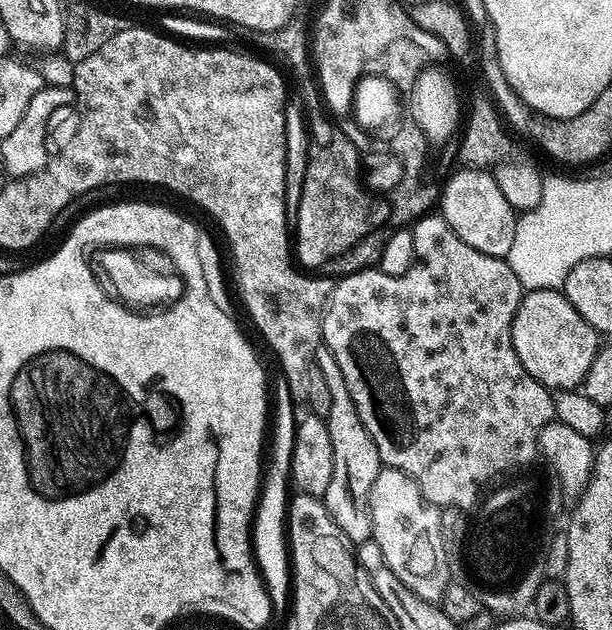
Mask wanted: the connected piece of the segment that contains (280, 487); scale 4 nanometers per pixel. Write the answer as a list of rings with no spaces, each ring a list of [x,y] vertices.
[[[280,392],[279,398],[273,401],[273,433],[275,429],[275,454],[270,454],[269,468],[265,473],[265,480],[261,485],[261,492],[257,502],[257,508],[253,518],[253,556],[258,564],[263,584],[267,586],[267,594],[271,596],[271,608],[276,614],[288,612],[289,594],[293,589],[293,569],[289,564],[289,530],[287,523],[287,510],[289,508],[289,474],[291,471],[291,452],[293,451],[293,439],[295,438],[295,426],[297,424],[296,406],[293,404],[290,393]]]

